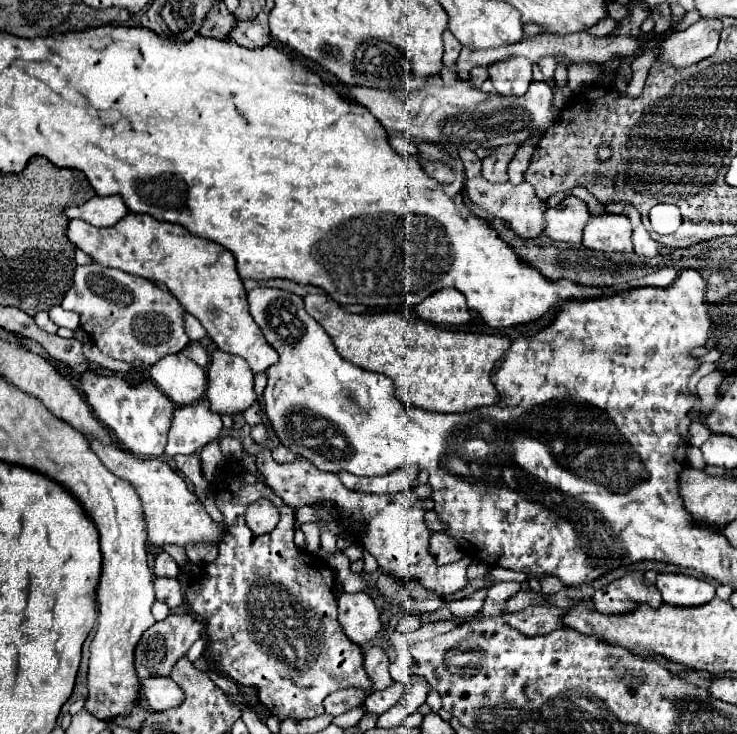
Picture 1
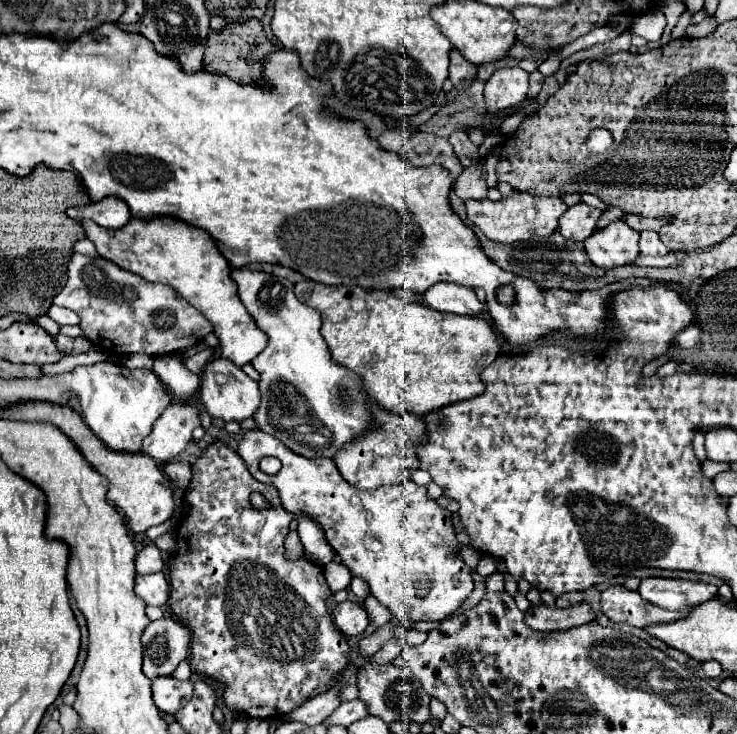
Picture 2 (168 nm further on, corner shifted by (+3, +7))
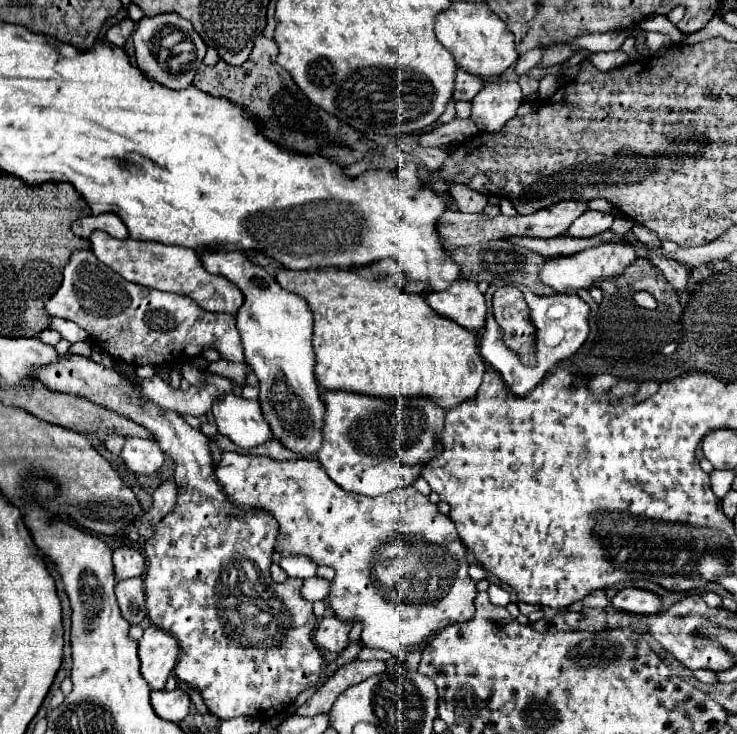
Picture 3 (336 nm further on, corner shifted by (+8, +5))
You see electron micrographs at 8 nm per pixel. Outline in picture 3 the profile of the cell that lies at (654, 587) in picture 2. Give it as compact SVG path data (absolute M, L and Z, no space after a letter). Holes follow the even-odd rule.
M624 588L612 598L612 608L628 614L652 614L660 608L660 598L648 590Z

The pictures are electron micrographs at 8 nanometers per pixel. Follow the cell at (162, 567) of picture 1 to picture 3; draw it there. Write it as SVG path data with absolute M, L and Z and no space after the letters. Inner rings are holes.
M128 546L116 548L112 554L112 562L114 562L114 574L116 580L126 580L126 578L136 578L142 576L146 572L146 560L144 556Z

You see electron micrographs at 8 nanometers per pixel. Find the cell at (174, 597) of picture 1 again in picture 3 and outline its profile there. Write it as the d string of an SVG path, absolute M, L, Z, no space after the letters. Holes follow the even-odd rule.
M132 578L132 580L122 580L116 584L116 598L122 616L130 624L140 624L144 622L148 610L146 610L146 594L144 594L144 580L142 578Z

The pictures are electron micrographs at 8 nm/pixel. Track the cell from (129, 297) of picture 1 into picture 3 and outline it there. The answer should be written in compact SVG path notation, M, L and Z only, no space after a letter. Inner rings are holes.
M92 250L72 254L70 262L64 266L62 286L48 300L46 310L50 316L76 322L90 334L98 348L128 364L174 364L186 356L198 356L208 348L218 350L228 362L244 362L244 348L234 316L206 312L186 296L128 282L112 268L104 266Z

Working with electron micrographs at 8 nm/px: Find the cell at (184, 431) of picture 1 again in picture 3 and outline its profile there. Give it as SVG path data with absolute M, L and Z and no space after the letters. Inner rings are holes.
M126 438L120 458L124 460L128 472L136 476L152 474L164 462L164 454L160 446L154 440L144 440L144 438Z

